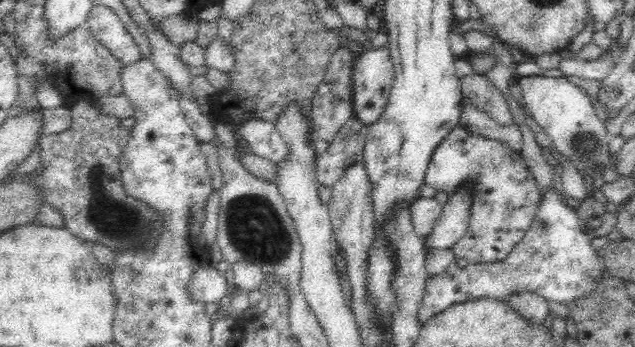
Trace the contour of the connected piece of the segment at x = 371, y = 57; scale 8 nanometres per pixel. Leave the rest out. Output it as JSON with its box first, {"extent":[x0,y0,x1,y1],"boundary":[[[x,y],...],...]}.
{"extent":[352,47,394,125],"boundary":[[[389,47],[367,48],[358,54],[352,66],[353,113],[366,125],[378,121],[394,81],[394,66]]]}

